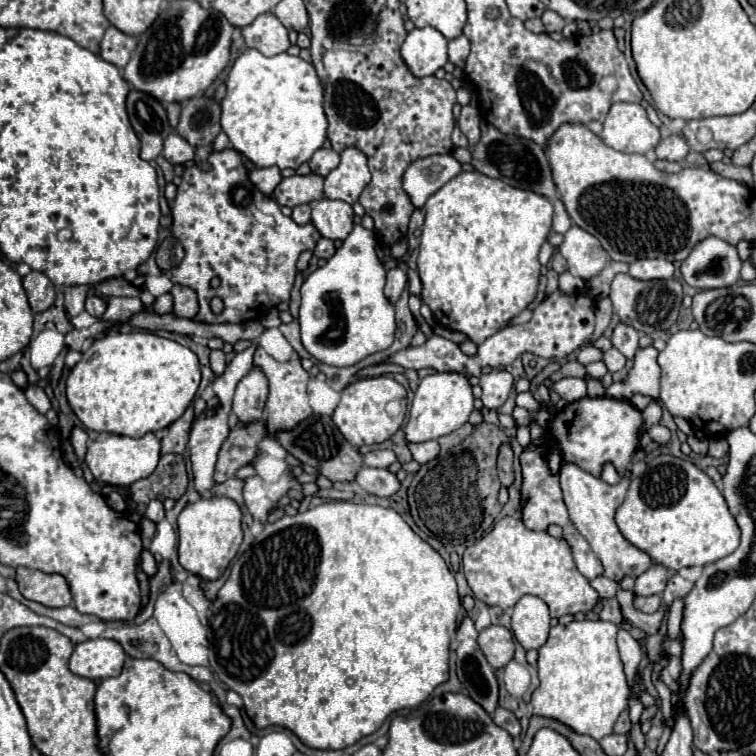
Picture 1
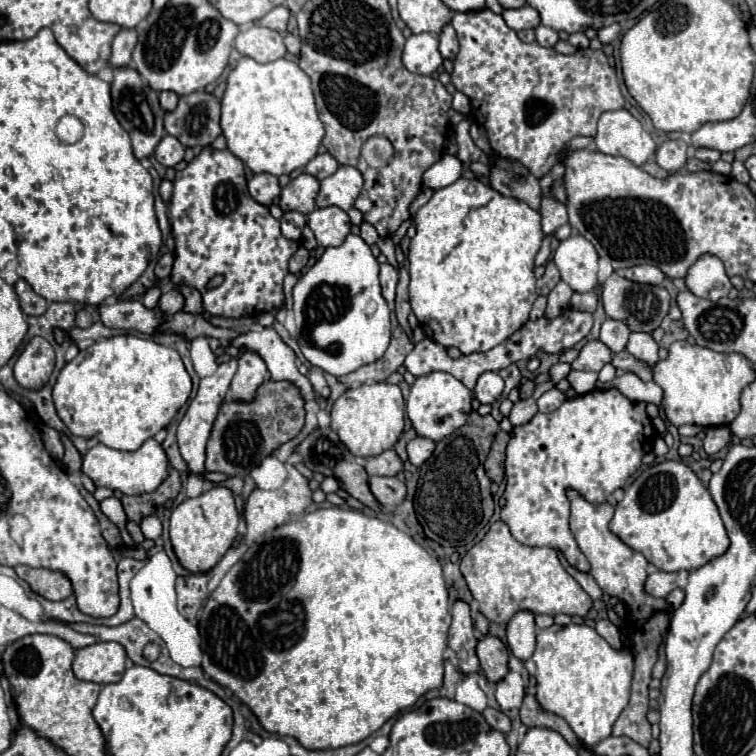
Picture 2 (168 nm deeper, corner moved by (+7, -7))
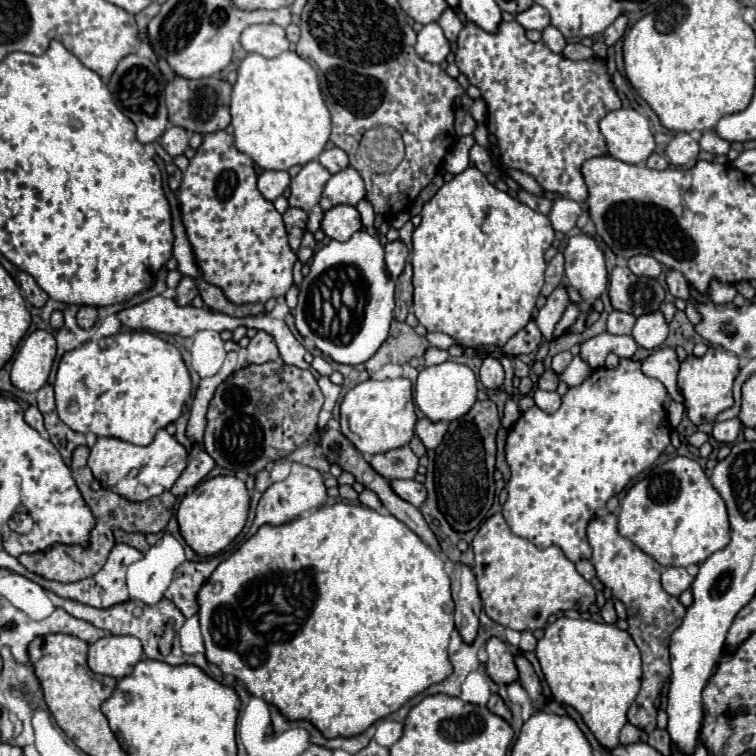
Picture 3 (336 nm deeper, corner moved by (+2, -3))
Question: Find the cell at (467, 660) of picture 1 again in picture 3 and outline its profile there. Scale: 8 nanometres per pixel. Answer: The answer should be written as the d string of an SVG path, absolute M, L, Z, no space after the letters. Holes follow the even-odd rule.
M454 564L450 580L452 580L452 600L456 604L454 610L456 630L460 632L466 644L472 644L478 634L478 616L482 610L474 574L468 566Z

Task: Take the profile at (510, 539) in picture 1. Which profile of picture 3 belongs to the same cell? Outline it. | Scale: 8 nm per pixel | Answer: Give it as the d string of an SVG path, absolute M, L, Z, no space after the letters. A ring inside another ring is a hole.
M494 514L492 518L488 518L482 528L478 530L478 534L472 540L472 548L474 548L474 574L476 574L476 582L478 582L478 591L482 599L482 608L486 614L494 622L512 628L512 630L536 630L536 628L546 628L548 624L548 616L558 614L562 610L578 610L578 612L586 612L590 608L590 604L594 604L596 600L596 592L592 588L590 582L586 582L574 568L574 564L564 556L564 552L558 546L550 546L550 548L536 548L530 540L524 540L516 534L510 532L506 520L502 514Z

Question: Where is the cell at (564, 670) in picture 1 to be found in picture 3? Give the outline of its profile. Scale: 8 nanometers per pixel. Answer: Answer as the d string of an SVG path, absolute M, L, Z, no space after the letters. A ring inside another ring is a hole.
M562 616L550 624L538 640L536 658L552 698L558 704L572 706L602 746L610 750L616 748L620 730L626 724L626 712L634 702L642 680L640 650L630 634L614 624L570 620Z

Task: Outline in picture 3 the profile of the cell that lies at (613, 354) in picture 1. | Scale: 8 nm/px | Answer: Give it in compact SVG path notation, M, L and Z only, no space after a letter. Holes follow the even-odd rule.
M658 348L642 360L642 372L650 378L660 380L666 386L672 400L678 400L678 396L680 396L680 392L676 388L678 366L680 366L680 362L676 358L674 348Z

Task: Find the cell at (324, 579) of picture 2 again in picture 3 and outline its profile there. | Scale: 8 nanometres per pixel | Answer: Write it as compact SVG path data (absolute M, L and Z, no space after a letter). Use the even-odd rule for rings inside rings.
M336 502L292 522L260 528L214 570L210 580L198 592L198 604L200 628L206 644L206 660L210 664L216 664L224 674L232 674L234 678L242 680L250 694L266 700L268 704L274 704L288 720L310 722L322 732L324 738L358 736L376 720L394 714L410 698L424 692L428 686L446 680L452 674L452 664L448 660L448 640L454 630L454 602L450 598L450 578L444 572L444 562L392 514L378 514L362 504Z

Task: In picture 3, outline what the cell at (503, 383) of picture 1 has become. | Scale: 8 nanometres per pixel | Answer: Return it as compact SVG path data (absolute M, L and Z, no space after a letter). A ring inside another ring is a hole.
M484 358L484 364L480 368L480 382L488 388L488 390L496 390L504 384L504 370L502 364L496 358Z

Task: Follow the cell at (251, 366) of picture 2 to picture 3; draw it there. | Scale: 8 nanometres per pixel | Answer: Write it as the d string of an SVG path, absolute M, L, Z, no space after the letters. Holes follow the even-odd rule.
M258 332L250 344L248 344L248 354L246 354L246 362L242 366L250 366L250 364L266 364L266 362L276 362L278 360L278 348L274 344L274 338L266 332Z

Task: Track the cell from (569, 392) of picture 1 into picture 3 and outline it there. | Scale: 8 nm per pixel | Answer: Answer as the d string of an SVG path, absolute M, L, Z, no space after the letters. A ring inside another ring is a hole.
M536 390L534 392L534 402L538 408L542 408L544 412L552 414L560 408L562 404L562 398L558 396L558 392L544 392L544 390Z

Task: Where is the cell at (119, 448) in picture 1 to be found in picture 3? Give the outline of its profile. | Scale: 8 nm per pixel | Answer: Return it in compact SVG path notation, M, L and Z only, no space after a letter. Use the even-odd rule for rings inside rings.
M160 430L148 446L134 446L118 438L98 438L88 458L88 466L94 478L104 488L134 502L142 502L170 490L172 484L182 474L182 470L186 468L186 462L188 462L188 452L166 430Z

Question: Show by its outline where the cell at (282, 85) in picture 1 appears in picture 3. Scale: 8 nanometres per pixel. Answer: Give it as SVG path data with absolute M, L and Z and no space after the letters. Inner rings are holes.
M290 50L272 60L248 54L240 62L230 104L234 140L236 148L260 168L288 170L296 164L304 166L324 150L330 136L330 112L322 100L316 74L318 77L312 62L302 60Z

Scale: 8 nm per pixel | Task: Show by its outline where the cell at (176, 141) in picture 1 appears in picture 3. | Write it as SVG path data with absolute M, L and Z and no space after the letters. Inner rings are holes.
M170 126L170 128L162 134L160 144L162 144L162 148L174 158L174 156L184 154L184 150L188 148L188 138L190 138L190 134L188 134L184 128Z

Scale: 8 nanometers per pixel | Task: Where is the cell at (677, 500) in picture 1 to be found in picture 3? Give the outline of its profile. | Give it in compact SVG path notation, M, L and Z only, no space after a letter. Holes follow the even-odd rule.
M676 456L662 466L654 466L650 474L646 474L628 490L620 504L618 530L624 538L632 540L640 550L644 550L662 566L702 564L710 554L726 548L726 544L730 542L730 524L722 496L710 484L700 464L686 456Z

